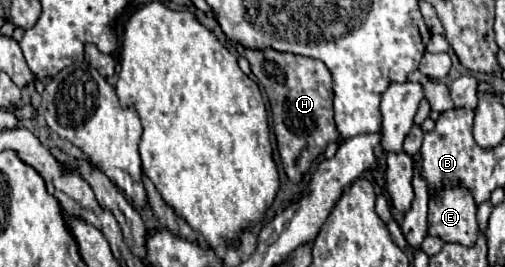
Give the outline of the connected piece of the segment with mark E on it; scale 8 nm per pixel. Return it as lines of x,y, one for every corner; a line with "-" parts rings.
444,189
436,201
430,199
428,233
466,247
474,245
480,229
472,195
466,189

